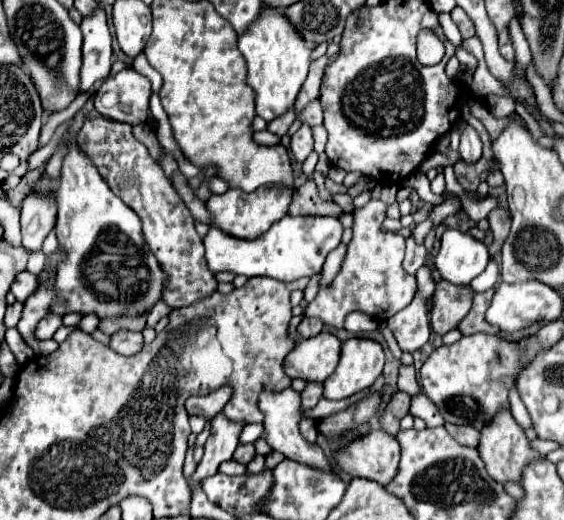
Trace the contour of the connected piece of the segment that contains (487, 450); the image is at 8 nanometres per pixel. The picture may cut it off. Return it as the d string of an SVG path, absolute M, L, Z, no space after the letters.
M501 408L483 428L481 428L481 440L479 440L479 456L481 460L485 462L489 474L493 474L493 478L497 478L497 482L505 482L505 480L513 480L513 482L519 482L519 476L521 476L521 470L525 468L527 462L531 462L533 458L537 458L539 454L533 452L529 448L529 440L523 432L523 428L515 422L511 410L507 408Z

